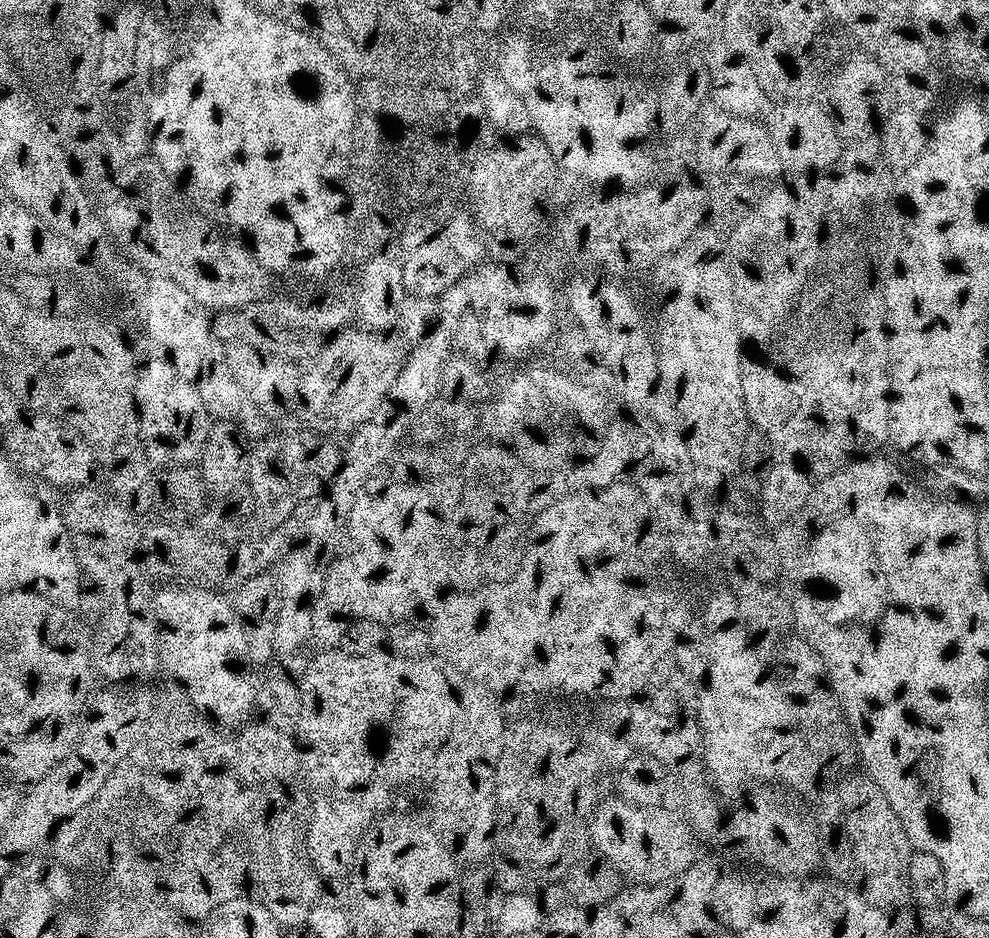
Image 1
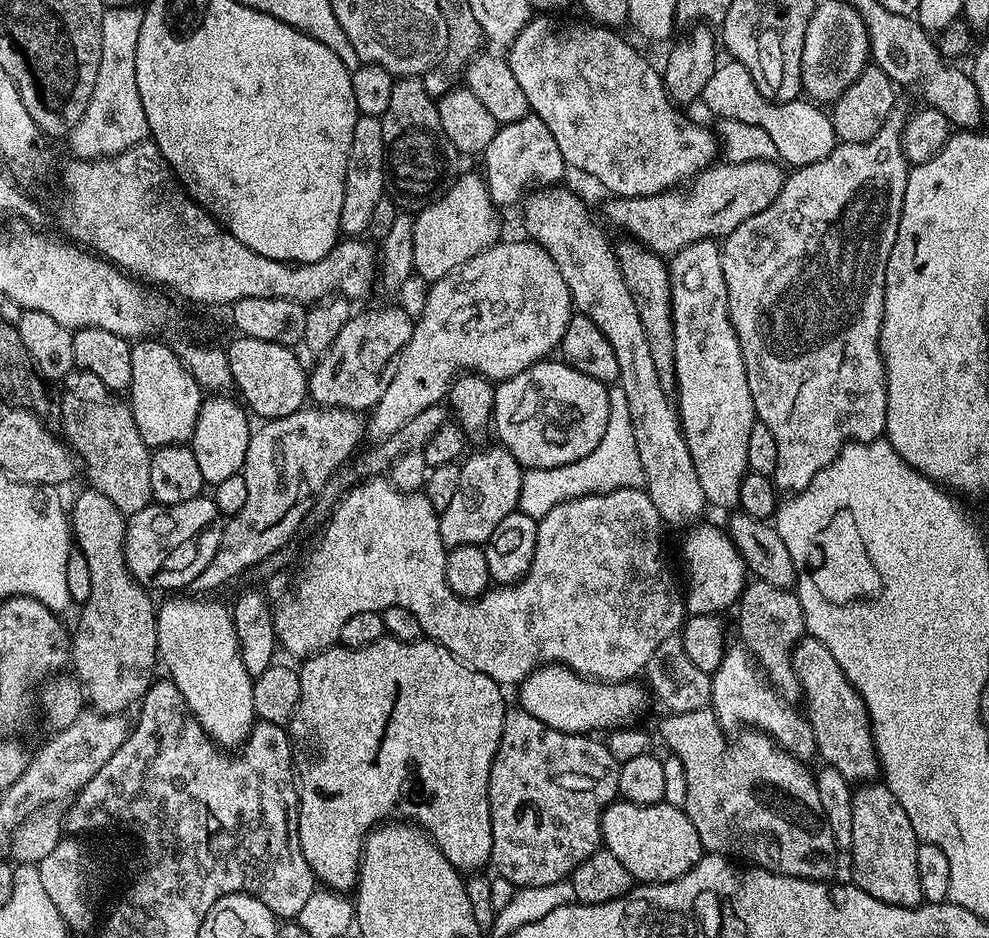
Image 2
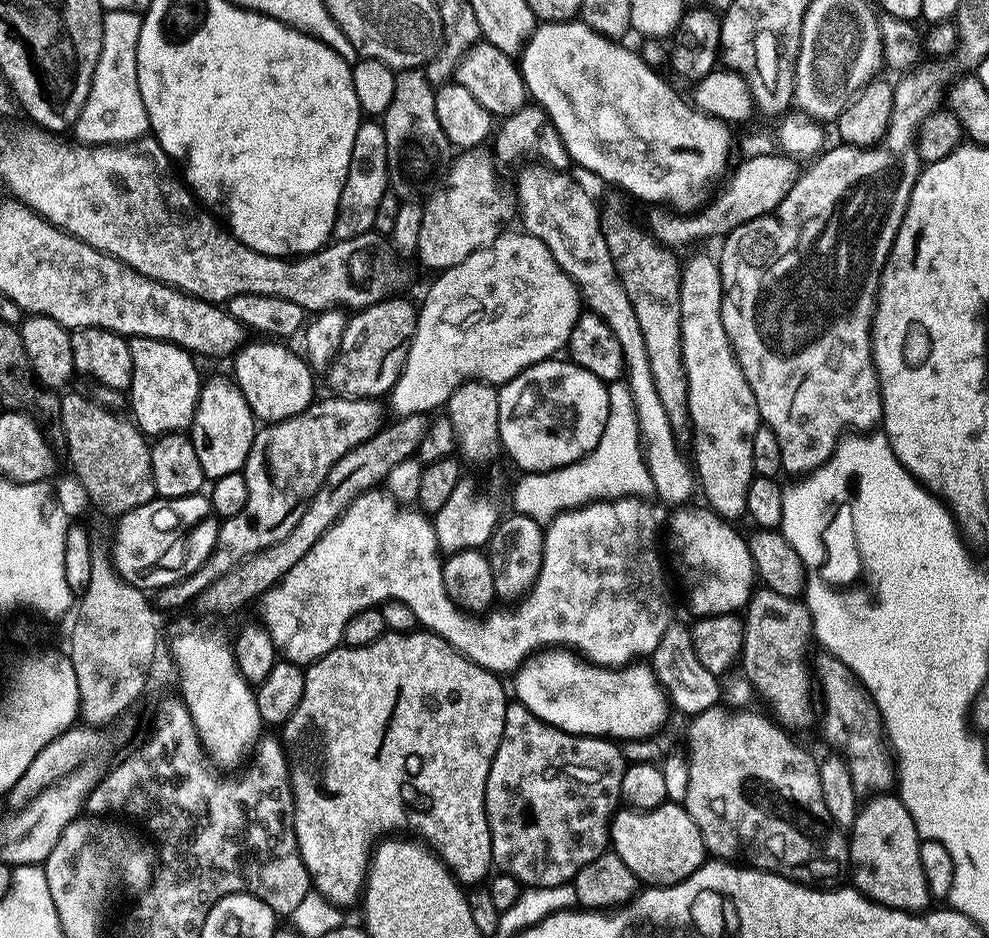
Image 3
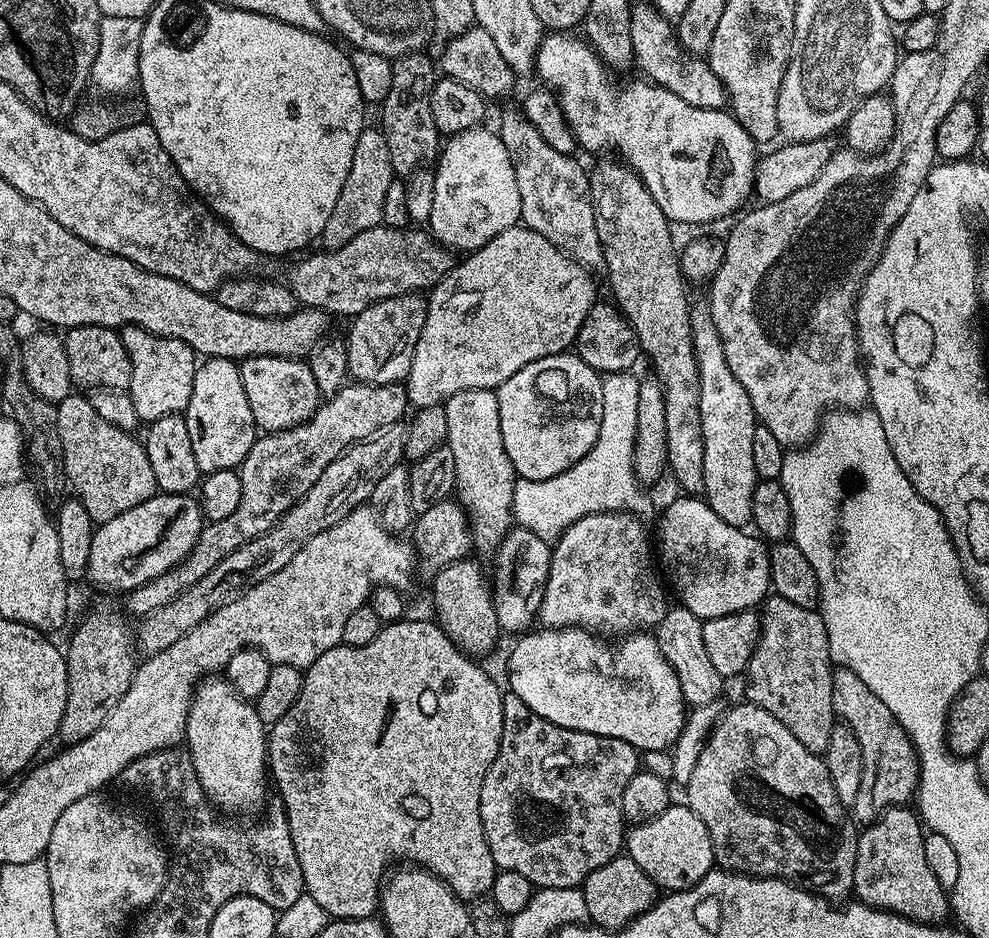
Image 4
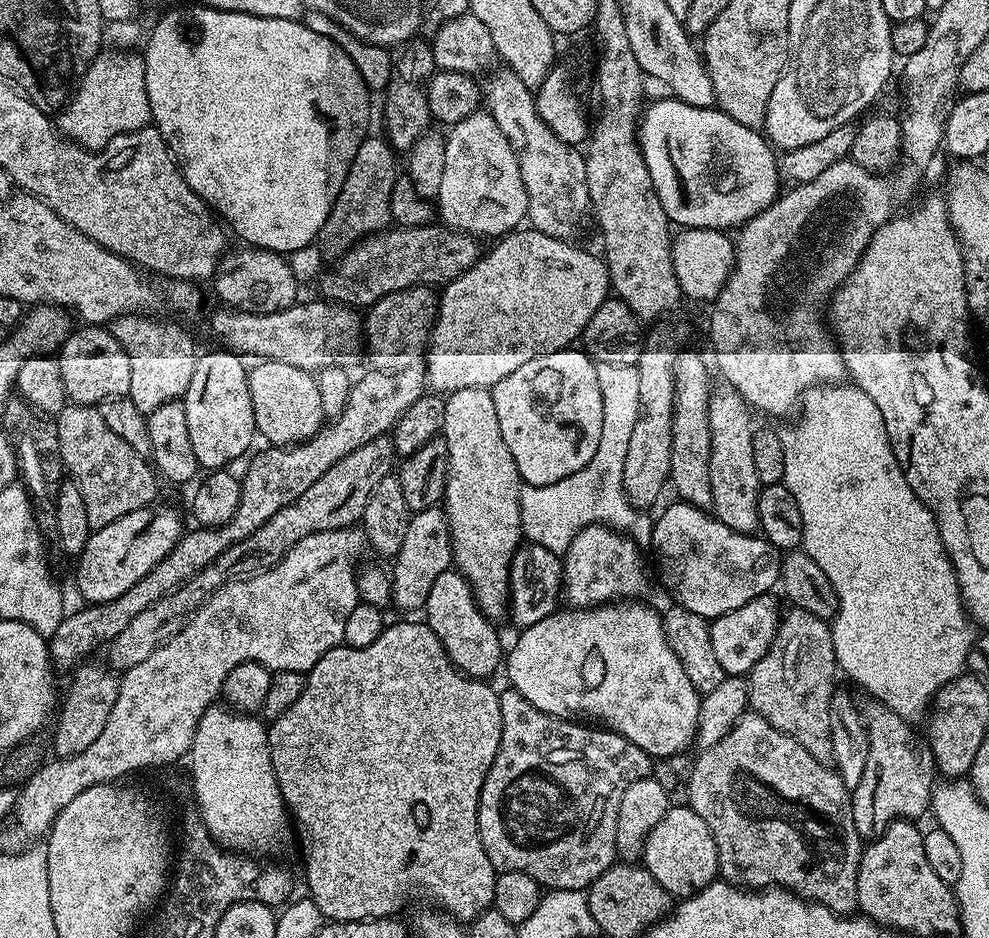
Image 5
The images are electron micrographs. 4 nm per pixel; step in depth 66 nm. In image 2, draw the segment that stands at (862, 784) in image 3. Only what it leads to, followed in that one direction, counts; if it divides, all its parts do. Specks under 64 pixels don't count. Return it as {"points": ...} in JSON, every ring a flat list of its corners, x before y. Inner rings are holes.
{"points":[[805,634,792,651,792,665,800,680,802,704,808,707,810,736,816,739,823,763,838,769,850,782,875,781,881,775,882,765,872,741,872,720,860,692,848,681,834,654,818,638]]}

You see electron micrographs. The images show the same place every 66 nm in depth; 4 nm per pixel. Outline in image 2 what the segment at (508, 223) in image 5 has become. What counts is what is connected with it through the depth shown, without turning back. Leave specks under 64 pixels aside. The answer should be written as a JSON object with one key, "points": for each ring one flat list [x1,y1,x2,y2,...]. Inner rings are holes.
{"points":[[479,171,468,172,460,181,453,183,435,200,425,203,420,213,414,216,415,275,427,282,435,282,462,267,479,252,491,248,501,239,498,205,490,198,488,183]]}

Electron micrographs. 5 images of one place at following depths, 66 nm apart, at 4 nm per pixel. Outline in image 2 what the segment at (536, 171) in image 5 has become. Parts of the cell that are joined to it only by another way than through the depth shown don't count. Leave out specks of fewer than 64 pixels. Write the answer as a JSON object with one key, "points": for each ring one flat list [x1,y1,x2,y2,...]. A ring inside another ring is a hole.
{"points":[[564,186,537,187,523,201,524,228,528,231,525,233,544,247,550,254,550,258,554,258,572,295,575,311,581,316,590,318,590,322,594,322,598,326,598,330,602,330,602,334,606,334,610,346,614,346,614,354,618,358,618,370,620,371,618,387,626,390,626,406,630,406,634,442,638,446,638,458,642,462,644,471,643,487,654,502,661,521,665,525,691,525,701,519,699,516,703,514,704,508,706,509,706,501,702,494,702,486,698,486,698,474,694,474,694,462,690,458,690,450,684,441,683,432,680,431,677,411,674,409,673,403,671,406,668,402,669,395,662,390,662,386,658,382,658,370,654,370,654,358,650,358,650,342,646,342,646,330,642,330,642,322,638,318,638,306,634,306,634,298,630,294,630,290,626,290,626,282,620,273,620,264,616,261,613,245,611,243,608,245,603,230,592,221,592,216,588,213,587,206,580,201,579,194,562,187]]}

